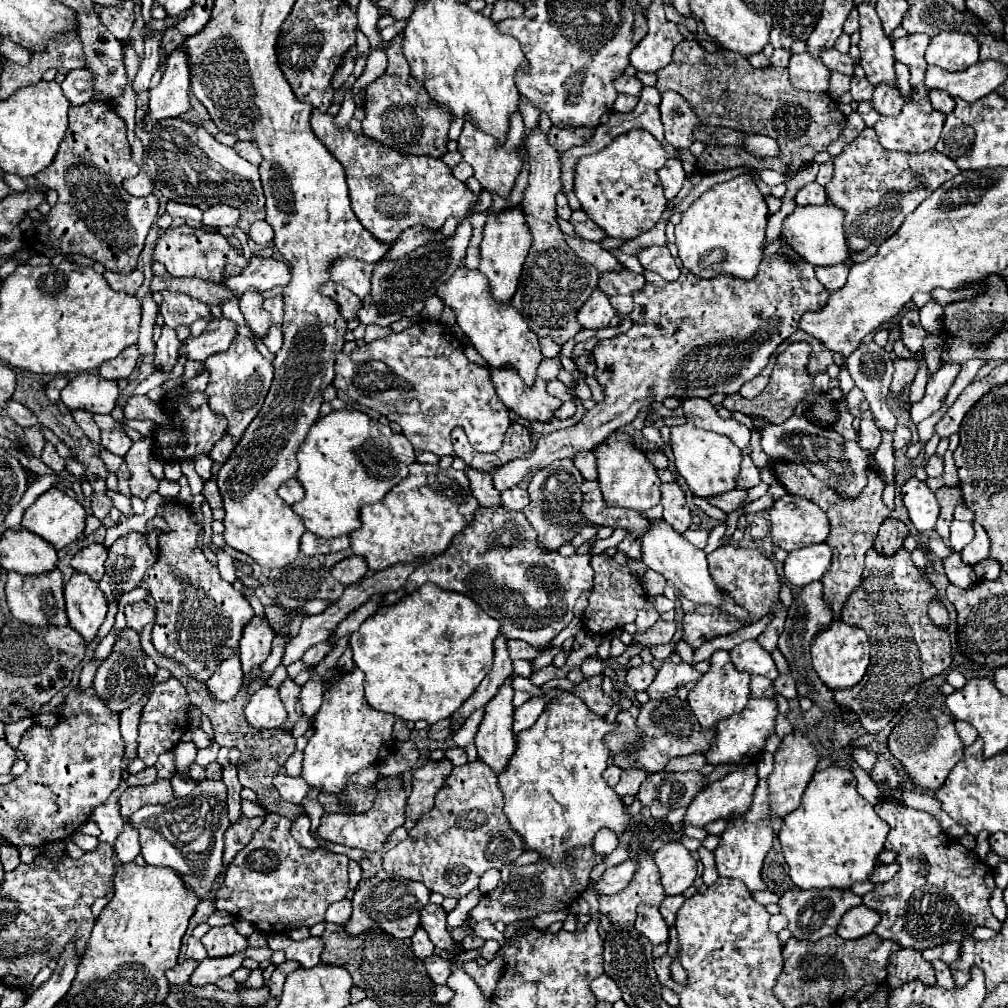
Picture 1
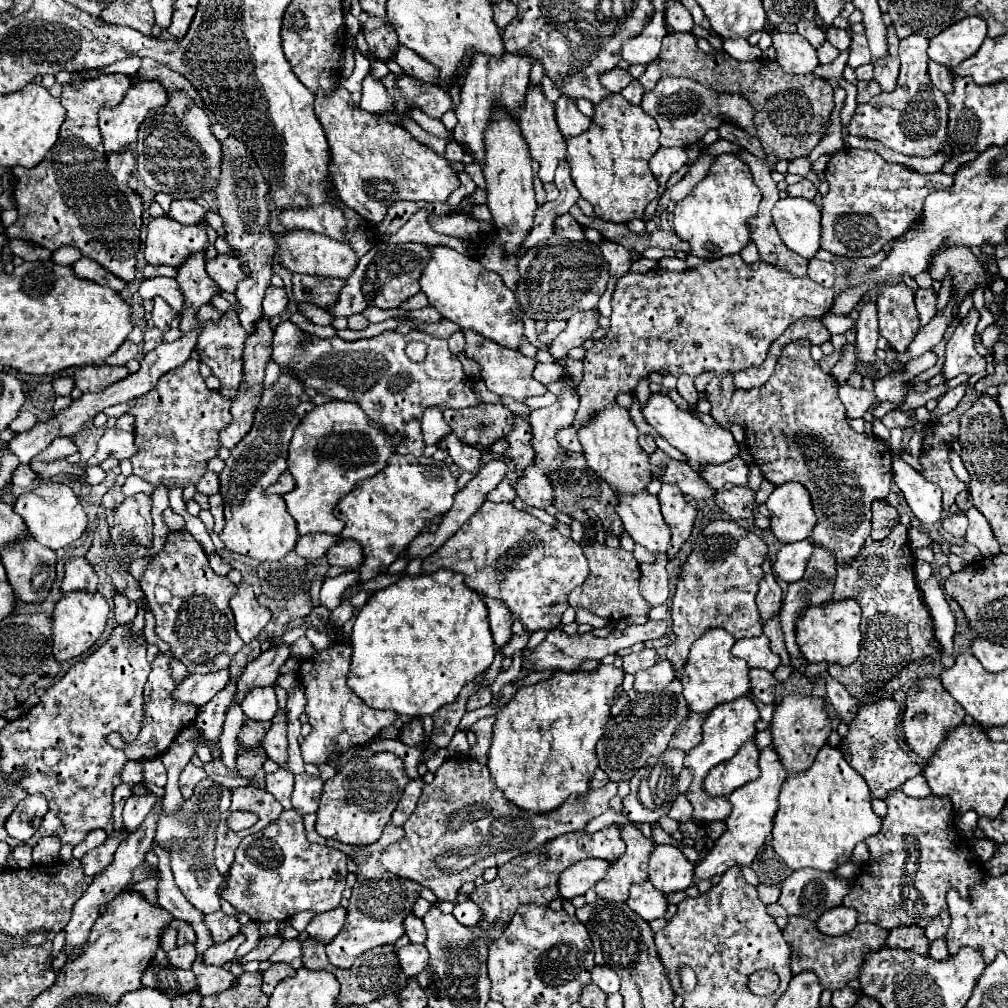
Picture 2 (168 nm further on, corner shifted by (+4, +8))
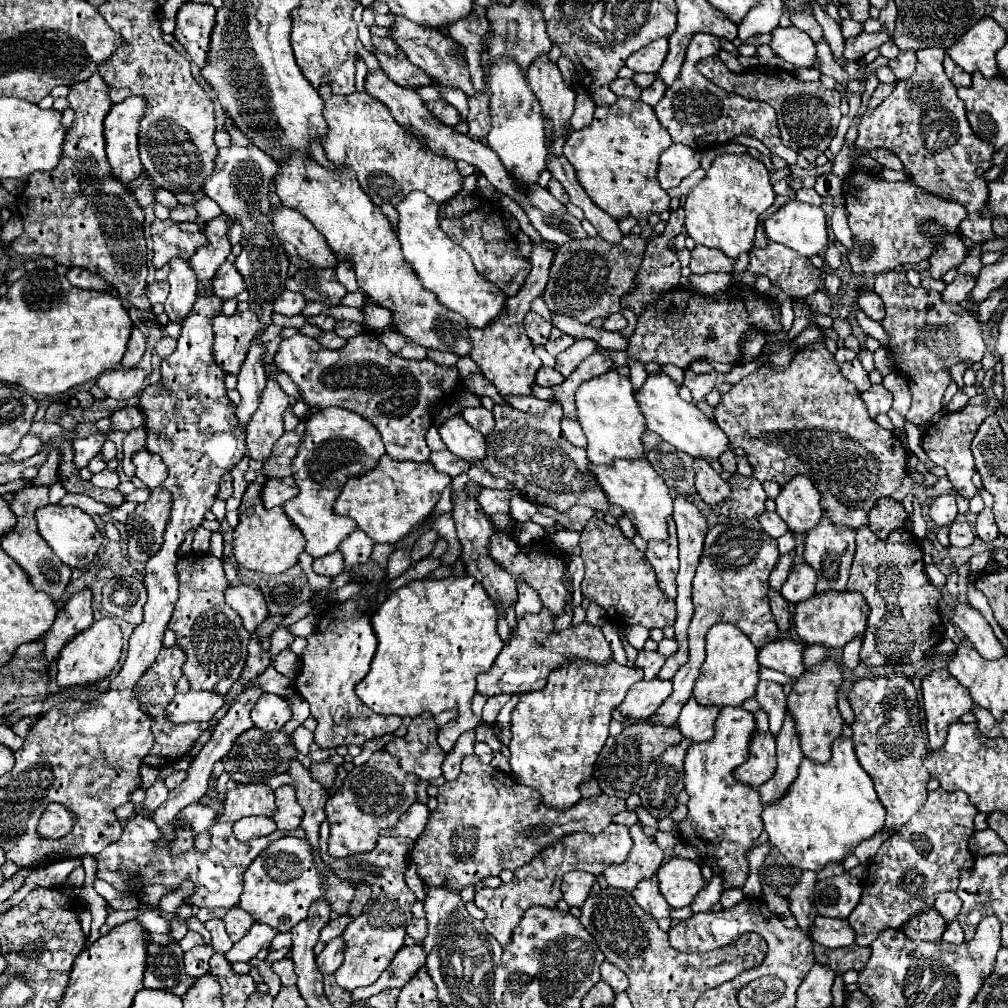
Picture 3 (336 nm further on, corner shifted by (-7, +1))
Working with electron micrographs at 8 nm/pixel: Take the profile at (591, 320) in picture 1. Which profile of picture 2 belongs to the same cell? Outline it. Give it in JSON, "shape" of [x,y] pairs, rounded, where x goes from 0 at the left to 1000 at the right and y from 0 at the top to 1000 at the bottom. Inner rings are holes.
{"shape":[[[580,308],[580,310],[572,310],[570,313],[564,315],[563,325],[547,339],[545,349],[555,357],[559,353],[563,353],[563,349],[570,343],[576,343],[582,335],[586,335],[586,331],[594,325],[594,308]]]}

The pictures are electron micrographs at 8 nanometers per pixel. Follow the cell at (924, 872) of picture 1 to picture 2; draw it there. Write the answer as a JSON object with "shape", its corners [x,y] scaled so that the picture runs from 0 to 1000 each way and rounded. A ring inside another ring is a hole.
{"shape":[[[884,784],[878,792],[878,798],[880,808],[876,812],[876,821],[872,827],[858,833],[864,853],[854,859],[854,865],[846,873],[846,881],[836,893],[836,899],[848,901],[852,905],[852,915],[864,915],[878,923],[892,919],[920,921],[922,915],[939,901],[938,889],[943,881],[947,881],[953,891],[963,891],[961,885],[965,879],[977,873],[977,861],[969,851],[965,851],[959,833],[949,827],[947,806],[939,792],[930,792],[926,788],[920,792],[902,792],[894,784]]]}

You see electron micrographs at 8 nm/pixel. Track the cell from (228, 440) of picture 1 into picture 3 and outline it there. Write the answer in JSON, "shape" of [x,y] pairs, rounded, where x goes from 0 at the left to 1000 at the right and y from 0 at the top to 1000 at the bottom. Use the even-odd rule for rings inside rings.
{"shape":[[[266,376],[256,410],[252,410],[244,422],[244,443],[248,455],[264,457],[268,453],[272,439],[282,430],[280,410],[284,408],[286,400],[286,392],[276,384],[272,376]]]}

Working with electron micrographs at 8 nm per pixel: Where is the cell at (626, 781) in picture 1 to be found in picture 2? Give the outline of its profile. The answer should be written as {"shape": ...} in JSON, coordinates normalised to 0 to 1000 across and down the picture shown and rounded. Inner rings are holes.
{"shape":[[[463,750],[445,752],[434,762],[432,774],[420,780],[412,806],[400,817],[402,829],[386,837],[378,845],[376,855],[382,863],[426,881],[436,893],[451,895],[455,881],[475,871],[481,861],[493,861],[511,849],[523,847],[541,837],[543,831],[578,823],[586,812],[604,802],[612,780],[612,776],[602,776],[598,782],[582,786],[578,798],[559,798],[547,810],[527,810],[499,794],[499,786],[487,774],[481,758]]]}

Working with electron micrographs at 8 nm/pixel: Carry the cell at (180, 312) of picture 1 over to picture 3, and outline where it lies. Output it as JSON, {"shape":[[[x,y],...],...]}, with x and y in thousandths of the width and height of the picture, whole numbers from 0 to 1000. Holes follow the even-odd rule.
{"shape":[[[153,279],[149,285],[145,285],[145,295],[149,301],[163,301],[163,283],[165,279]]]}

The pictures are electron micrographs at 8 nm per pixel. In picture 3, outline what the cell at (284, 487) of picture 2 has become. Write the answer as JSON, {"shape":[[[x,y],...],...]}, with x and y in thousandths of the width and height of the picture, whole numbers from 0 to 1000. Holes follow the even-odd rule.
{"shape":[[[292,473],[284,475],[266,475],[260,479],[260,497],[264,505],[270,505],[274,501],[280,501],[296,491],[296,483],[292,479]]]}

